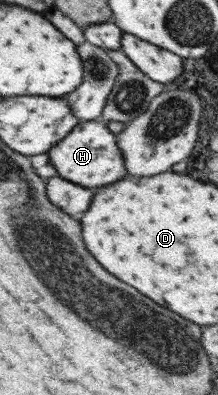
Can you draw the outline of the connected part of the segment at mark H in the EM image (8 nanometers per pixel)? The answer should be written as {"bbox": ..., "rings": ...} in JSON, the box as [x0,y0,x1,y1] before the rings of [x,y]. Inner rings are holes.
{"bbox":[48,119,126,187],"rings":[[[96,119],[80,122],[74,128],[48,151],[50,163],[60,177],[76,181],[82,187],[104,187],[126,175],[124,157],[116,145],[116,135],[108,128],[107,121]]]}

